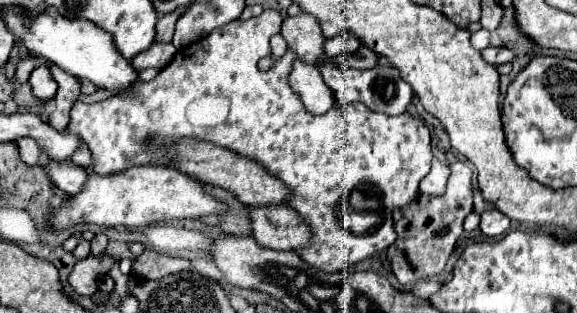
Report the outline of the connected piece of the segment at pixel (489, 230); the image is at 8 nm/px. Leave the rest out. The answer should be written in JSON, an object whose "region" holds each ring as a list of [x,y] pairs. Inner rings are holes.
{"region":[[[497,209],[485,211],[485,213],[481,215],[481,233],[487,235],[487,237],[499,239],[499,237],[507,235],[507,233],[509,233],[509,225],[511,225],[509,217],[503,215],[503,213],[497,211]]]}

